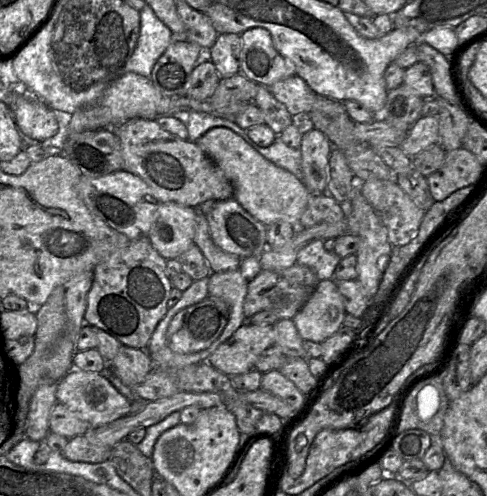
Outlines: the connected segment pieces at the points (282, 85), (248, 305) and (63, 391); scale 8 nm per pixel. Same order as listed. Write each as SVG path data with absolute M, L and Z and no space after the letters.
M297 75L278 81L269 89L292 116L302 117L302 114L308 114L316 99L316 93Z
M298 263L283 269L261 270L248 283L243 304L243 313L246 320L263 310L272 311L279 320L293 319L313 294L318 282L319 279L313 269Z
M70 370L59 382L56 390L57 402L68 408L81 420L87 421L92 429L107 425L130 414L132 402L123 396L110 382L105 373Z

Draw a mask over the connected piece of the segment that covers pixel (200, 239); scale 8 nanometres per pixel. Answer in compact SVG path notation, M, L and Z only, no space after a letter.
M199 208L195 209L197 214L194 242L207 259L211 270L216 273L239 269L242 258L222 250L215 244L210 234L206 215Z

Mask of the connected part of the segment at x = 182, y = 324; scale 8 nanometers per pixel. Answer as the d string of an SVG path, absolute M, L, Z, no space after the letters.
M207 296L201 302L179 311L171 320L166 340L169 348L182 354L199 352L208 348L223 332L230 315L230 306L222 298Z

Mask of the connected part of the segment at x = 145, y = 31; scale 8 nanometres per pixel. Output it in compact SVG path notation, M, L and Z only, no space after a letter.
M149 5L140 11L140 35L136 48L122 69L150 77L153 67L173 40L173 33L155 14Z

